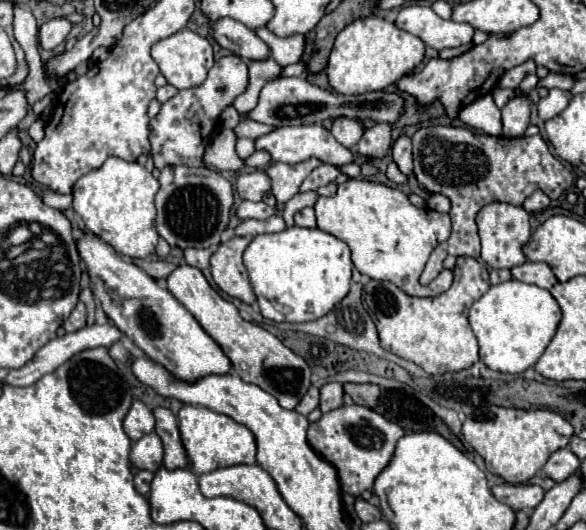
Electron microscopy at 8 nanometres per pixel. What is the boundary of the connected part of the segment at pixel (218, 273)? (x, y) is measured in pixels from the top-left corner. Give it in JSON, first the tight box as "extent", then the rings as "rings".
{"extent":[210,238,256,304],"rings":[[[230,238],[220,244],[220,248],[210,258],[210,272],[214,284],[232,298],[238,298],[246,304],[254,304],[256,296],[248,280],[246,268],[242,264],[242,254],[250,238]]]}

